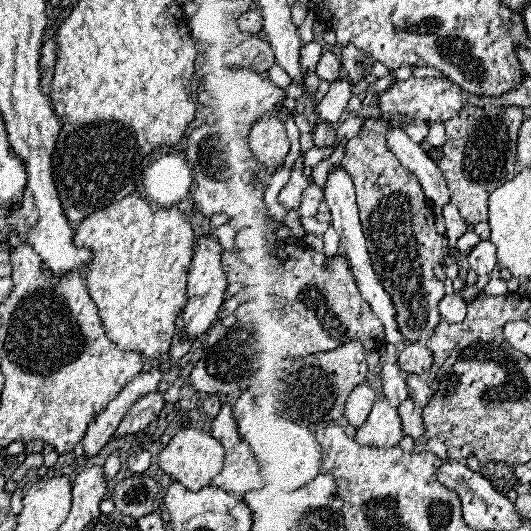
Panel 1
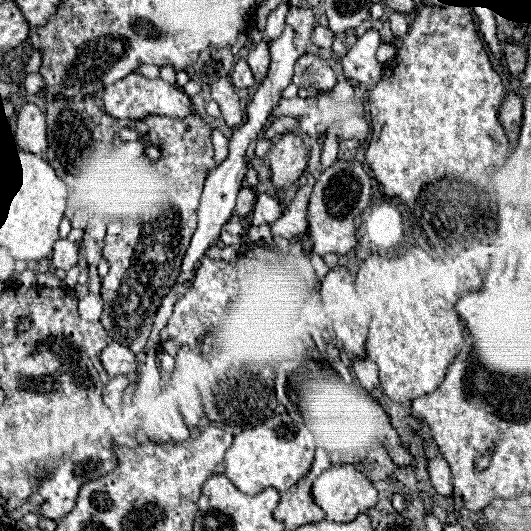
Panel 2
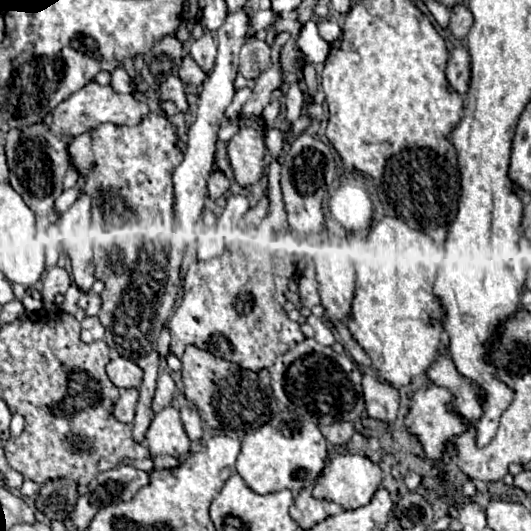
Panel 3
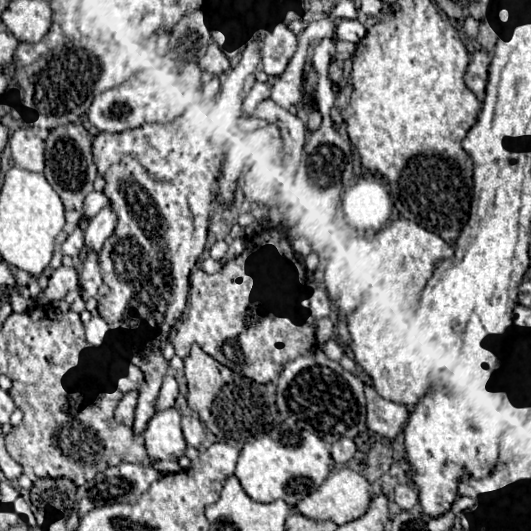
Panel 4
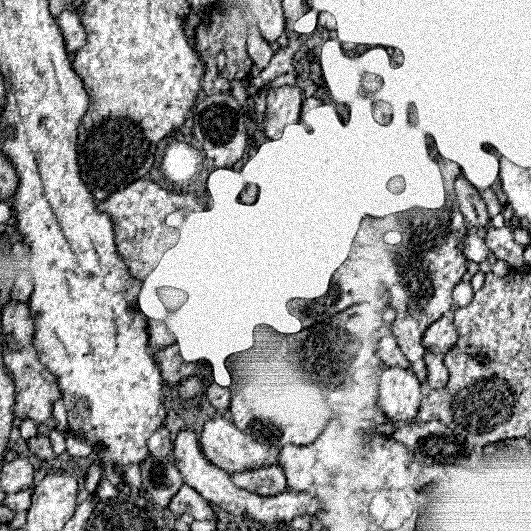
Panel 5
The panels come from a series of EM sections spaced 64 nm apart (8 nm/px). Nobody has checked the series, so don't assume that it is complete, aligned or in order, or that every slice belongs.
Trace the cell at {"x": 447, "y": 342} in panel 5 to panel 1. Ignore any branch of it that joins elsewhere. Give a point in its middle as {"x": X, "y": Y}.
{"x": 414, "y": 359}

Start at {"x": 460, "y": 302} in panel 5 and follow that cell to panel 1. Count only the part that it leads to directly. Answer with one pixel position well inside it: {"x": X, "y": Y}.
{"x": 451, "y": 309}

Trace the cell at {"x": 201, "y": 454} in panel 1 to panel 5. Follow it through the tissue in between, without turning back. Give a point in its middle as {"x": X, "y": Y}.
{"x": 229, "y": 449}

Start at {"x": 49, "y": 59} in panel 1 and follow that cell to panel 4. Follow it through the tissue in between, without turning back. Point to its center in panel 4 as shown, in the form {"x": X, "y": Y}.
{"x": 476, "y": 78}

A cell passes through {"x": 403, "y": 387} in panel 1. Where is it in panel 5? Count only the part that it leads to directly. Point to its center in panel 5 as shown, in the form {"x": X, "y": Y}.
{"x": 389, "y": 353}

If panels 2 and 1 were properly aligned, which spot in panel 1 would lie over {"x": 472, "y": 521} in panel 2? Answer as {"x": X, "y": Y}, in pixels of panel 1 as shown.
{"x": 65, "y": 472}

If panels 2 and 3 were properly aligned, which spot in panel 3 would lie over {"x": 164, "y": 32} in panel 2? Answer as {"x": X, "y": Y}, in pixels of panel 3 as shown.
{"x": 106, "y": 43}

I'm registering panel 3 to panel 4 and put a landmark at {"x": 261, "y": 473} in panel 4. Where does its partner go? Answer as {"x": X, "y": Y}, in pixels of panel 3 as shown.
{"x": 263, "y": 464}

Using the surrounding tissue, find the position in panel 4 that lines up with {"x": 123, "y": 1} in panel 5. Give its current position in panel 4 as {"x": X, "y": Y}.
{"x": 423, "y": 41}

